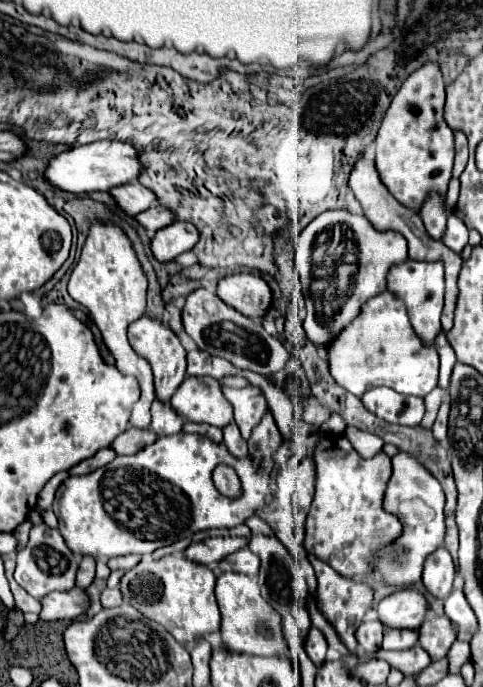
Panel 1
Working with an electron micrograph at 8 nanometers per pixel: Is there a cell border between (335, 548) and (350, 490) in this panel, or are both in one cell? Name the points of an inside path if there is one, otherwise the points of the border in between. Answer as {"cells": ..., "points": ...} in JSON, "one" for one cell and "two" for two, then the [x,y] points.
{"cells":"one","points":[[357,496]]}

